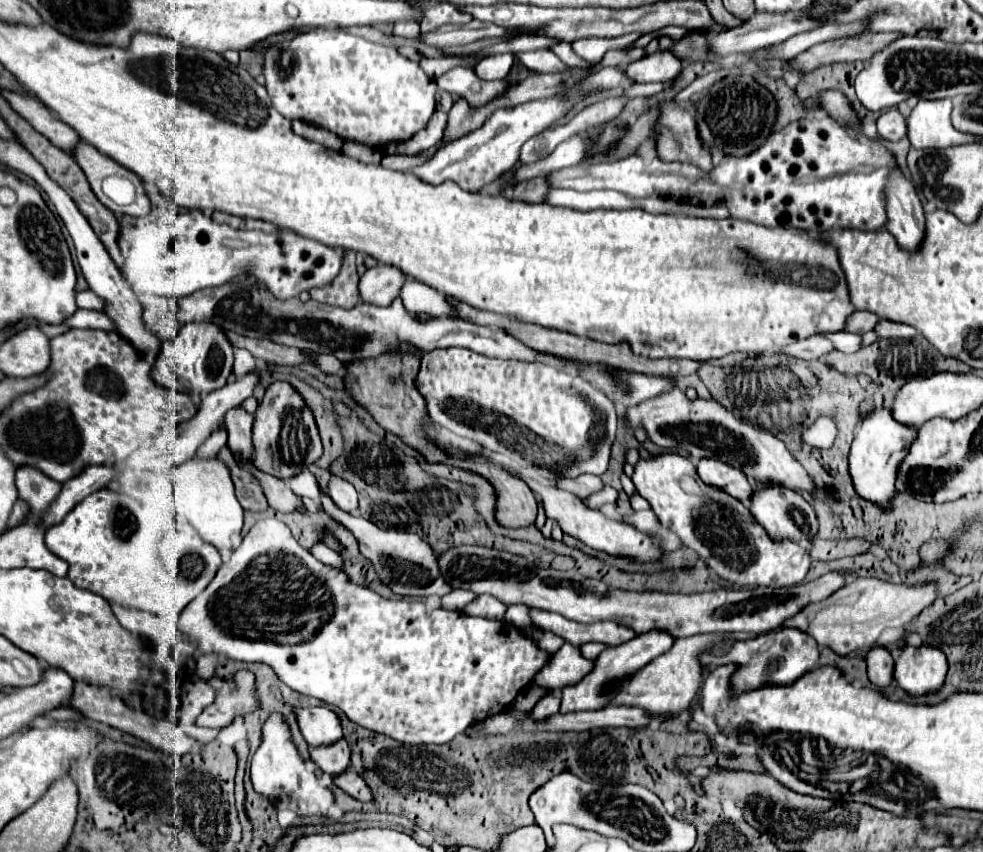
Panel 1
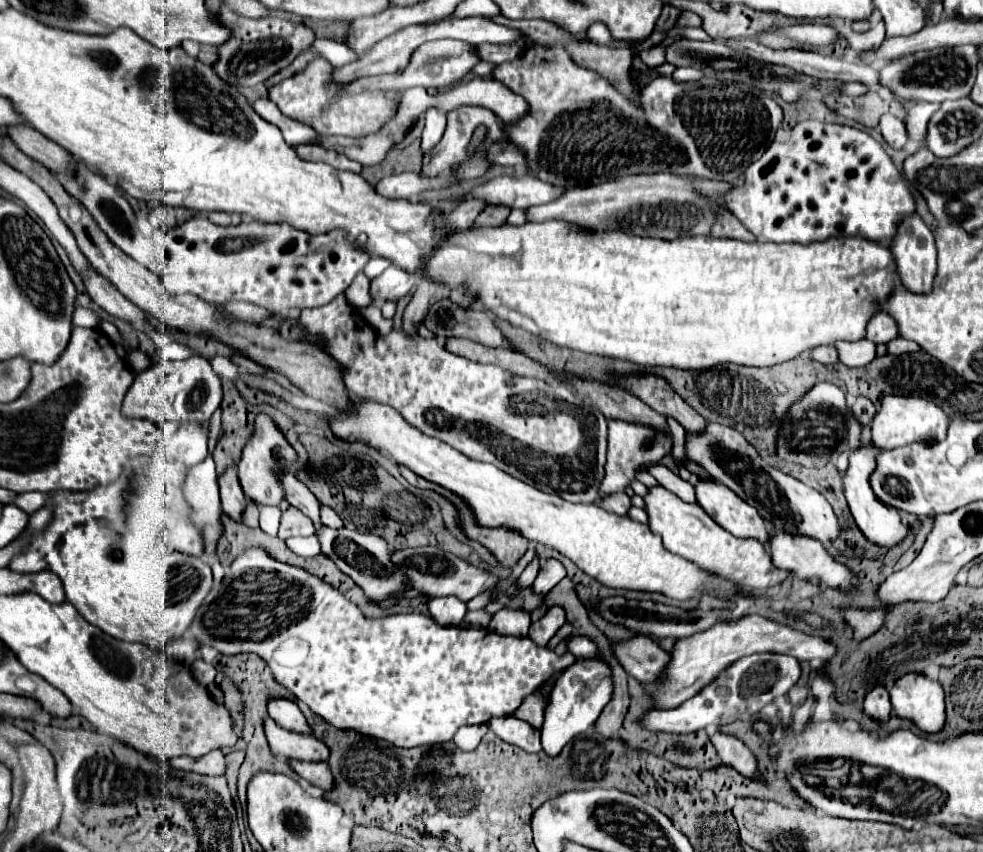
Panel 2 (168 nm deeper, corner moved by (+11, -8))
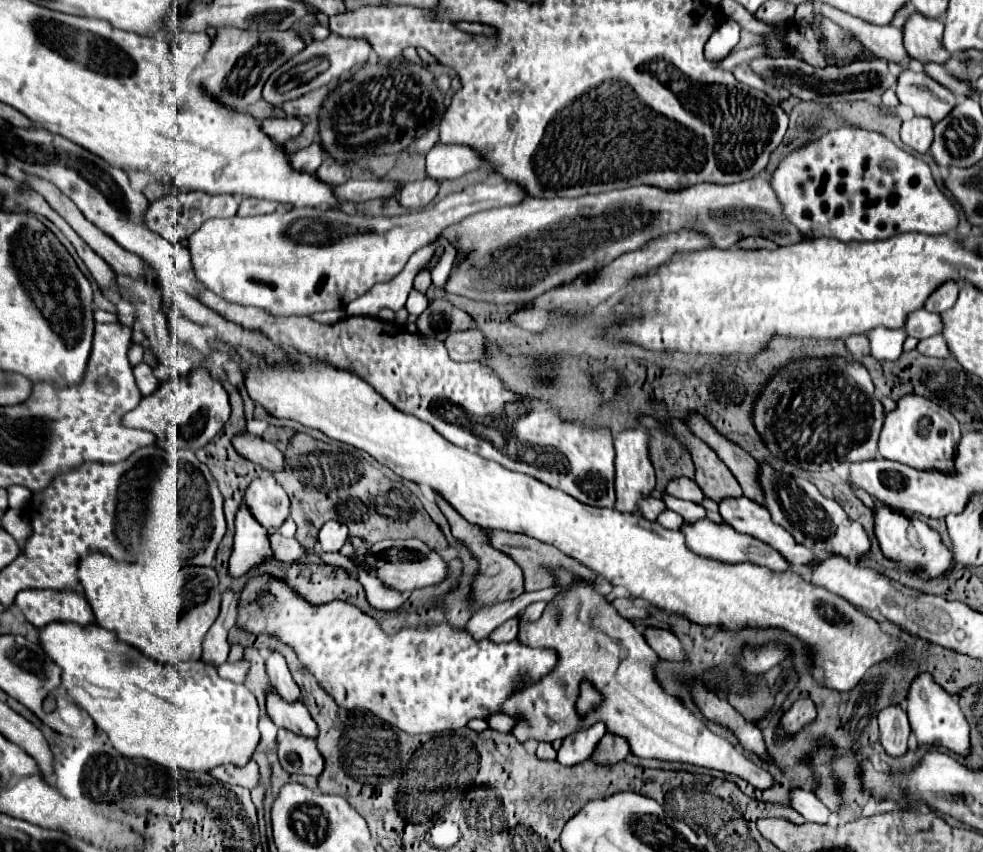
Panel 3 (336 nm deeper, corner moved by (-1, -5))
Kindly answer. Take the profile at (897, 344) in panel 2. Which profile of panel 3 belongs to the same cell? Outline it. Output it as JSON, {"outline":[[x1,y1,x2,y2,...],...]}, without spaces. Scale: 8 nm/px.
{"outline":[[936,335,936,337,930,337,930,339,920,341,916,349,922,355,928,355,928,357,950,357,948,345,946,345,946,341,944,341,942,335]]}

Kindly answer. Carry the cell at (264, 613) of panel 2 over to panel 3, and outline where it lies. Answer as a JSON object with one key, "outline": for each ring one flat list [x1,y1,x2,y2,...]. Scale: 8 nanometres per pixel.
{"outline":[[260,577,260,579,250,579,246,589,240,593,240,599,238,599,238,625,252,631,252,633,268,633,268,635,274,635,276,639,280,639,282,643,290,645,296,655,300,657,300,661,304,663,304,667,318,679,318,683,336,699,336,703,340,707,346,707,346,709,368,709,372,711,376,717,396,725,398,729,406,731,406,733,428,733,428,731,442,731,442,729,458,729,458,727,464,727,472,717,480,717,480,719,486,719,492,711,500,711,500,705,504,703,504,699,508,699,508,695,512,695,514,691,522,689,524,683,524,675,532,677,534,681,542,679,546,673,552,671,552,667,556,665,556,653,552,649,532,649,532,647,526,647,518,641,510,641,510,643,492,643,488,639,482,639,482,641,474,641,470,635,466,635,464,631,458,631,446,623,442,625,434,625,434,627,426,627,426,629,402,629,398,631,396,635,388,637,380,625,376,623,374,617,362,613,356,605,350,605,346,601,330,601,326,605,320,605,320,607,314,607,310,603,306,603,304,599,300,599,286,583,282,583,280,579,272,579,272,577]]}

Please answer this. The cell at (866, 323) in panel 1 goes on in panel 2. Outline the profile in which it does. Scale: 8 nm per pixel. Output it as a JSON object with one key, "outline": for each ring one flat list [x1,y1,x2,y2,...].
{"outline":[[878,312,868,320,868,326,866,326,866,338,868,340,872,340,876,344,886,344,896,336,898,336,896,322,888,314]]}

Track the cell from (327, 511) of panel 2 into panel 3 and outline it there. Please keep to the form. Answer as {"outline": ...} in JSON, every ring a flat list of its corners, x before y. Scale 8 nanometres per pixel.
{"outline":[[338,521,324,523,324,527,318,533,318,543,320,543,322,551,336,553,342,549,346,539,348,539,348,527,344,523,338,523]]}

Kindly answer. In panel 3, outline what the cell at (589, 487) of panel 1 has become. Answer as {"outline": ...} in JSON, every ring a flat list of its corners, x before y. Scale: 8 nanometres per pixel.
{"outline":[[648,497,648,499,642,499,640,501,640,511,642,511,642,517,646,517,648,521,656,521,658,515,666,509,664,501,660,499,654,499,654,497]]}

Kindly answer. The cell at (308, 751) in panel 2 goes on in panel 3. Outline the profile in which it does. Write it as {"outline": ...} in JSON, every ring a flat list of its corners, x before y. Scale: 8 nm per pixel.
{"outline":[[270,687,266,691,266,707,268,707,268,715,270,719,278,725,278,727,286,727,298,735,304,737,316,737,318,729,314,719,310,717,306,705,302,703,302,699,298,699,296,703,286,703,278,691,274,687]]}

